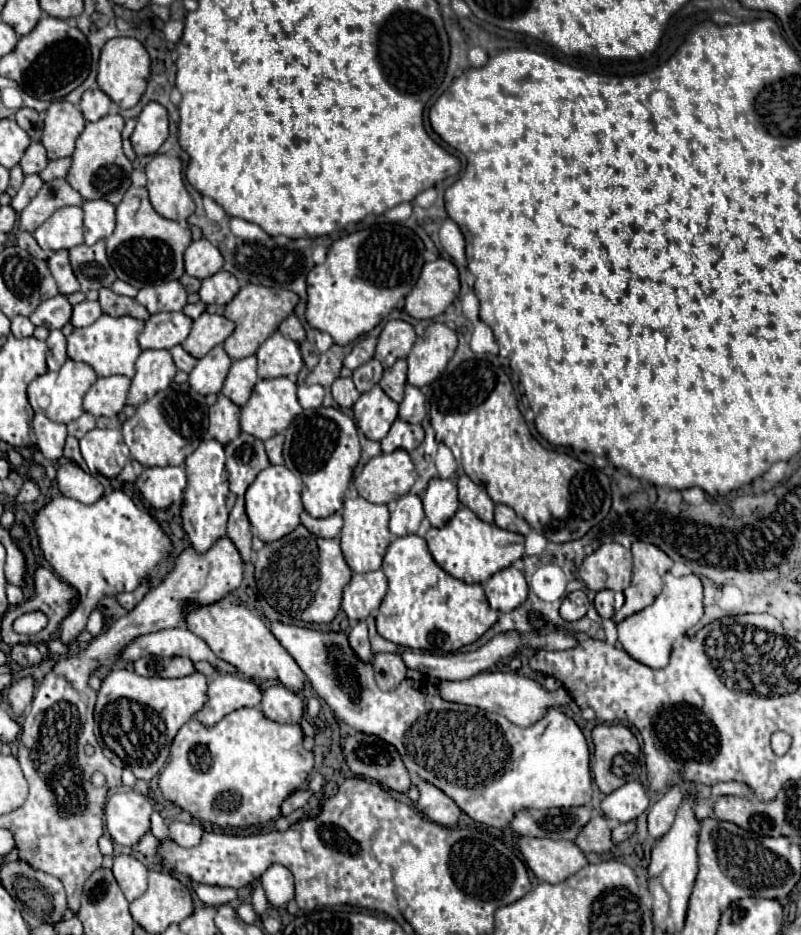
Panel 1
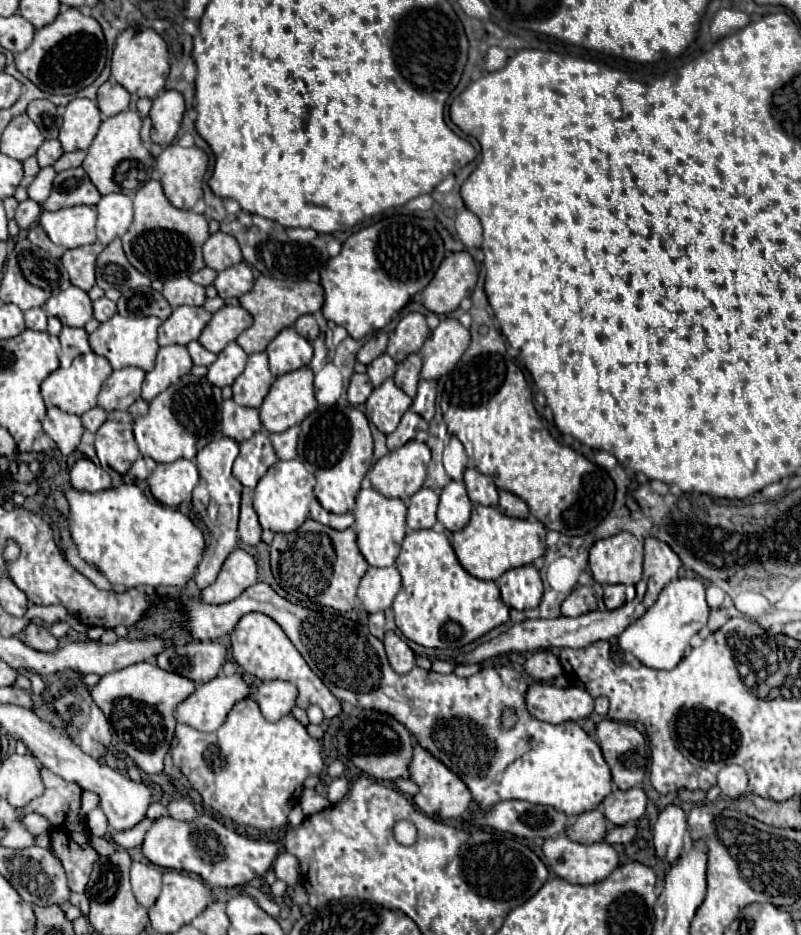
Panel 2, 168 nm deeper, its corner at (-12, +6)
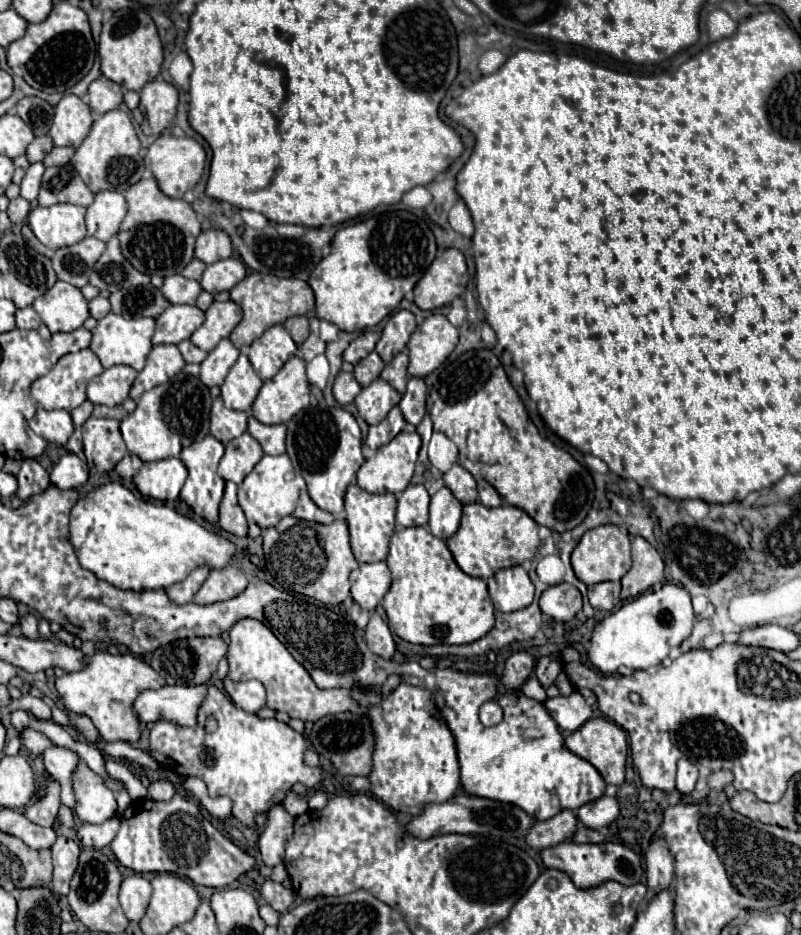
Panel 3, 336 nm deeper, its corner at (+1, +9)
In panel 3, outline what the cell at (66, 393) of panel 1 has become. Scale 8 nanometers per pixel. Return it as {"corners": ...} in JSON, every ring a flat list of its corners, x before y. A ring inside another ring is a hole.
{"corners":[[84,348,84,350,74,352,74,354,66,354,54,364,54,368,46,376,40,376,38,380,32,382,32,398,44,410,62,408,62,410,70,412,70,410,74,410,76,406,80,406,86,400,86,384,94,376,98,376,102,372,104,372,104,368,102,368,98,356,90,348]]}

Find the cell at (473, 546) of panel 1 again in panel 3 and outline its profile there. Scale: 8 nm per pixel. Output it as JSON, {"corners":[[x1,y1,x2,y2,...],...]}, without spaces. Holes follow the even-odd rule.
{"corners":[[472,502,464,506,460,528,446,540,446,544,462,572,486,580,502,568,518,566,536,556,540,544,538,524,516,506,504,504,498,508,486,508,480,502]]}

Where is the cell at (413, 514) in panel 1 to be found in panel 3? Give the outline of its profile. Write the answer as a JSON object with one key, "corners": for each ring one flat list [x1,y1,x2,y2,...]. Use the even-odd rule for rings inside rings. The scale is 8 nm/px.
{"corners":[[422,484,408,486,398,498,396,524,400,526,426,526,428,524,428,492]]}

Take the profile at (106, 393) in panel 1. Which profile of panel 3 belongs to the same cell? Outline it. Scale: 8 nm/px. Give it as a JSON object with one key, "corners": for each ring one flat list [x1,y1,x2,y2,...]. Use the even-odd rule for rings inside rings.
{"corners":[[112,366,88,382,86,396,92,404,118,406,128,398,136,376,138,372,130,366]]}

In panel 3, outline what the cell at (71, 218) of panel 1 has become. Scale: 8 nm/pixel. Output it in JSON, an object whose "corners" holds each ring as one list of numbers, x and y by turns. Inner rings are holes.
{"corners":[[54,204,48,208,34,206,28,216,28,226,44,246,58,250,86,238,84,214,86,208,76,204]]}

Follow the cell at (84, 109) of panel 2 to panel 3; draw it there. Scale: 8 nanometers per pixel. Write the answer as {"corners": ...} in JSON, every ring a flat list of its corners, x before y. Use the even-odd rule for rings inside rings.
{"corners":[[66,94,56,104,56,112,48,136,52,138,54,146,78,148,88,136,92,122,94,118,90,106,82,98,74,94]]}

